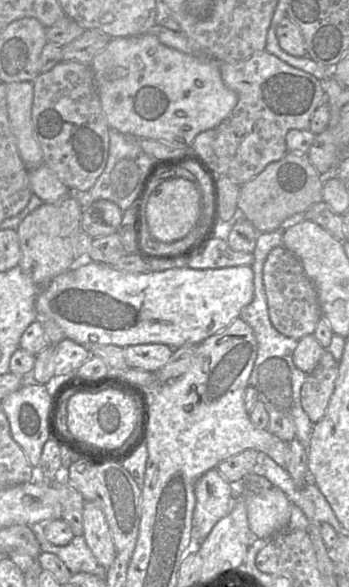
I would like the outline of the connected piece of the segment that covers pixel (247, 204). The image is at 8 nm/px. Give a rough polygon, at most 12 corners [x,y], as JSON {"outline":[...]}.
{"outline":[[288,152],[240,186],[261,233],[323,201],[324,176]]}

